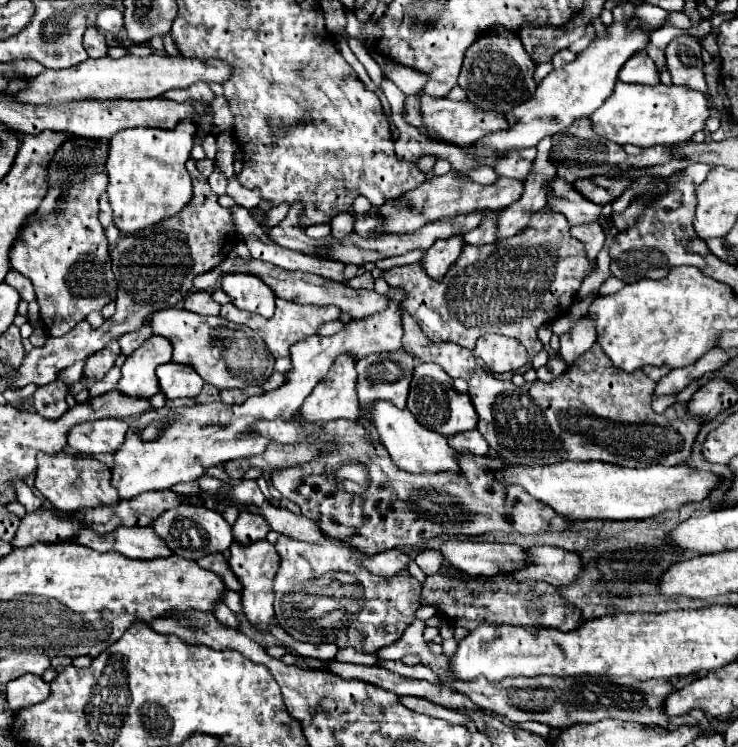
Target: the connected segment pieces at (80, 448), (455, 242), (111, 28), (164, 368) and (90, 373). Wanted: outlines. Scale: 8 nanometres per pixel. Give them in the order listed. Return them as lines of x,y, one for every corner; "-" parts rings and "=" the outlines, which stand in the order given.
97,419
77,423
67,433
67,449
81,455
113,453
127,435
127,423
121,419
=
457,235
457,239
437,241
429,251
425,251
425,255
421,257
419,263
421,263
423,271
433,281
441,281
445,277
445,273
449,271
449,267
457,261
461,249
463,249
463,245
461,245
461,237
459,235
=
113,7
101,9
97,15
97,27
109,33
119,33
123,29
123,13
=
181,363
159,365
157,377
159,377
161,391
165,393
167,399
197,397
205,383
191,365
181,365
=
113,340
108,346
101,351
90,355
85,361
85,375
87,375
87,383
75,383
69,393
77,395
83,389
89,389
95,381
103,379
103,375
115,365
115,361
120,354
120,346
118,340

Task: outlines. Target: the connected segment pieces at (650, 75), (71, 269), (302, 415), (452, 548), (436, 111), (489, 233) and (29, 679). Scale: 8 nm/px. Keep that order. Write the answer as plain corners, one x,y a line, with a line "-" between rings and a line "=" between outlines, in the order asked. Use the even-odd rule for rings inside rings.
639,51
637,55
633,55
633,59
629,59
629,63
625,63
625,67
619,73
619,79
625,83
657,85
659,83
659,69
645,51
=
99,167
83,183
63,187
55,209
37,221
29,221
11,247
11,267
33,281
41,319
53,337
71,331
89,311
101,311
115,299
117,283
111,271
109,243
97,219
97,199
107,189
107,171
=
345,353
335,359
333,367
329,369
327,377
317,383
315,391
305,399
303,407
299,409
297,419
307,421
307,423
325,423
333,419
359,419
361,409
359,409
359,399
357,399
357,371
355,371
357,359
351,353
=
447,541
441,547
443,557
459,571
469,575
497,575
499,571
519,571
525,567
527,551
509,543
471,543
=
425,95
425,97
421,97
421,113
423,113
423,123
429,131
435,131
435,133
439,133
439,137
443,141
453,143
453,145
461,145
461,147
477,143
487,133
509,129
509,121
503,113
485,111
481,107
475,107
471,101
451,101
447,97
433,99
433,97
=
481,223
481,227
469,231
463,237
463,245
473,245
473,247
481,247
487,243
495,243
497,241
497,223
=
21,675
19,679
13,679
7,683
7,693
5,699
9,703
9,709
13,713
31,707
35,703
45,701
51,695
49,683
45,683
37,675

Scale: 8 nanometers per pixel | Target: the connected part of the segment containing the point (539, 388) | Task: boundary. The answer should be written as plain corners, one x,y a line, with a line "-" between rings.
403,313
403,329
405,341
403,349
411,355
419,357
421,361
431,361
441,365
451,377
463,377
470,386
469,395
473,397
475,409
479,413
477,429
487,439
489,447
505,457
513,465
549,465
557,461
605,461
623,467
649,467
649,465
681,465
687,463
691,457
691,449
695,443
701,425
705,423
703,417
689,415
685,411
685,403
677,403
669,407
665,413
657,415
651,409
651,393
655,389
655,381
651,381
641,369
637,371
621,371
609,363
609,357
601,351
599,343
577,359
565,373
557,375
553,381
533,381
517,387
513,381
499,381
485,373
475,361
473,351
465,351
455,343
429,343
423,331
413,323
411,315

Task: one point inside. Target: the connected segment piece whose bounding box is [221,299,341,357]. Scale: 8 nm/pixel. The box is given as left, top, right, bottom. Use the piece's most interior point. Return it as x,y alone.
292,322

